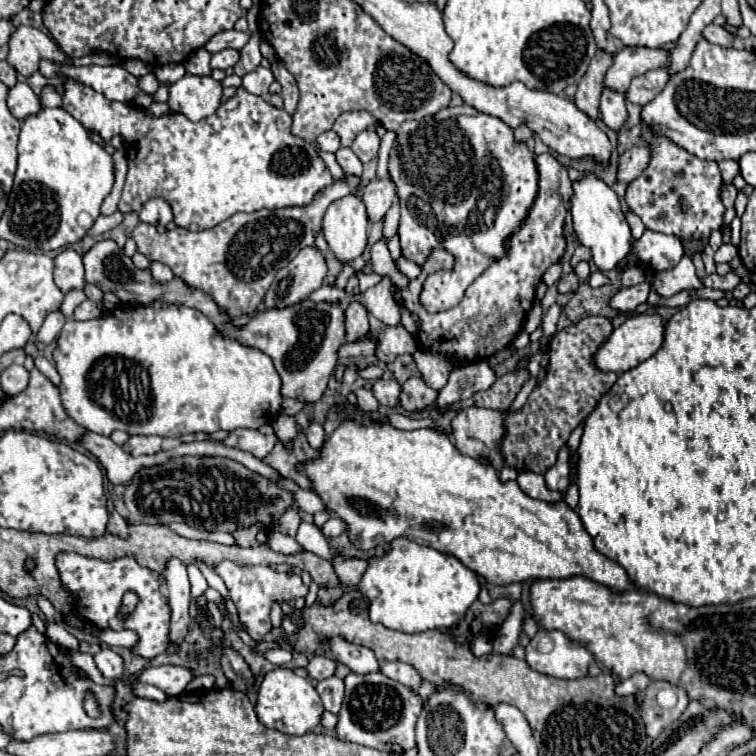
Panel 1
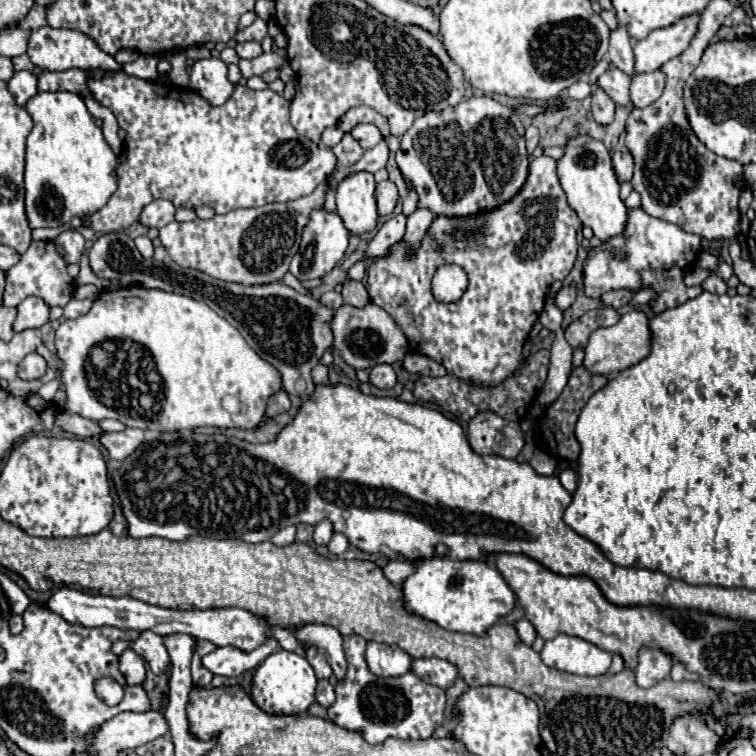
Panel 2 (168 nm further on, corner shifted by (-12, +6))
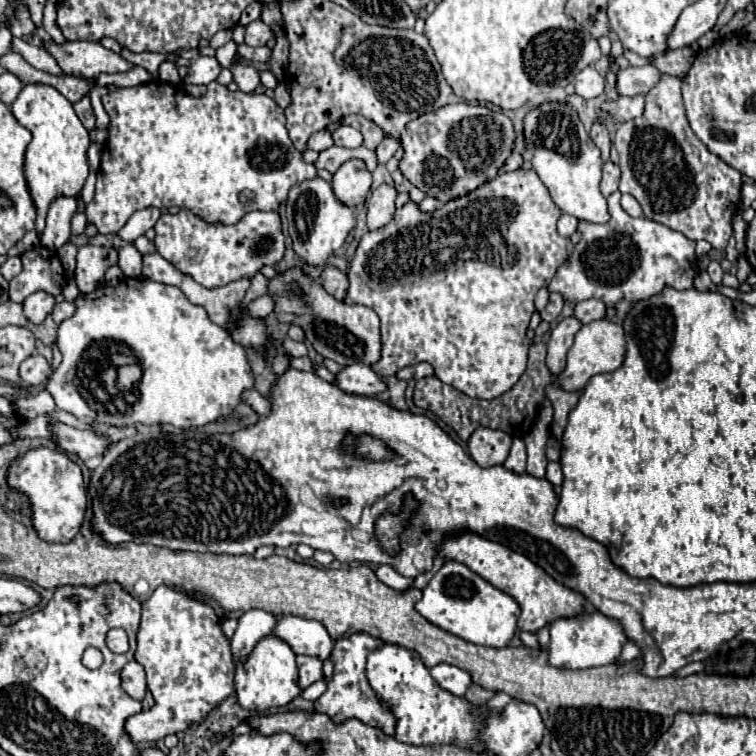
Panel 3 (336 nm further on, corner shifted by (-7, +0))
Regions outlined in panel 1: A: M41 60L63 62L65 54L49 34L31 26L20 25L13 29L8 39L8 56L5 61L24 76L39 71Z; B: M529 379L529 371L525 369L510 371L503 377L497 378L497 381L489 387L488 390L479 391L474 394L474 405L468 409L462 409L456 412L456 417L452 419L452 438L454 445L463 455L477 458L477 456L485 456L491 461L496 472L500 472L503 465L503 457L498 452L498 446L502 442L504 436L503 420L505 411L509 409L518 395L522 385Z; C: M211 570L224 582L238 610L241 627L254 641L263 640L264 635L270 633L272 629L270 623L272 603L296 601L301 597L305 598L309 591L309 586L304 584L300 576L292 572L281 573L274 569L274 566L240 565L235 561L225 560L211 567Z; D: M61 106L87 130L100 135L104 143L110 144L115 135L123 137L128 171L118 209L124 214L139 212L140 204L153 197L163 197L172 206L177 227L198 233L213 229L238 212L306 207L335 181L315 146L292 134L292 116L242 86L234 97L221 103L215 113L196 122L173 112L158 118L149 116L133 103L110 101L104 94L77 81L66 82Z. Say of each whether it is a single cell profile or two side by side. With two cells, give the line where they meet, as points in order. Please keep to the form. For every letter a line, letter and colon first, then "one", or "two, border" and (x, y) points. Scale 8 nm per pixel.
A: one
B: two, border (474, 406), (499, 409), (504, 412)
C: one
D: one

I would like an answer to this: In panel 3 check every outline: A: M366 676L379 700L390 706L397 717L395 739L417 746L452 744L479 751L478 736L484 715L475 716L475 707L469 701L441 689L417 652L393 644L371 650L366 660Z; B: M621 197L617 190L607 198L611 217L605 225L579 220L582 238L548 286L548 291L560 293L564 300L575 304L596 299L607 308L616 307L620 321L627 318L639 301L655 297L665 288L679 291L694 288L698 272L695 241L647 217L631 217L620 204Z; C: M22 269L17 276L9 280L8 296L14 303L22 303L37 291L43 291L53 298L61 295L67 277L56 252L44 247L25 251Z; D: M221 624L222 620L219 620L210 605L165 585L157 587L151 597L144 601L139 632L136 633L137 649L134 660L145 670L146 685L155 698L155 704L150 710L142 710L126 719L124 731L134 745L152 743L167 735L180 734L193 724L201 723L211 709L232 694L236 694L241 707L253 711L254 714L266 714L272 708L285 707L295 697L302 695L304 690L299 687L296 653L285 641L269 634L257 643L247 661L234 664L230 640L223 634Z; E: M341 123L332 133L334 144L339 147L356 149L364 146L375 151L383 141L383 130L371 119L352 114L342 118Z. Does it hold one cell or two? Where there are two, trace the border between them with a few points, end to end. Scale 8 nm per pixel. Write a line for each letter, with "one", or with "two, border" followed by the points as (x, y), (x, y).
A: one
B: one
C: one
D: two, border (236, 664), (233, 675), (234, 693)
E: two, border (342, 124), (346, 123), (354, 126), (362, 135), (363, 145)

